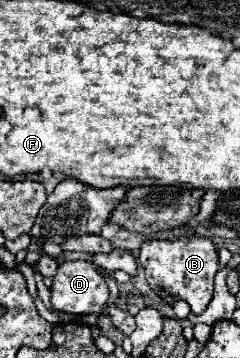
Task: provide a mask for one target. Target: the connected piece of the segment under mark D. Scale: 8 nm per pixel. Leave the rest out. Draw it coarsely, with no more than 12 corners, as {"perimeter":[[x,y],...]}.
{"perimeter":[[89,261],[63,263],[51,285],[53,309],[99,315],[105,275]]}

